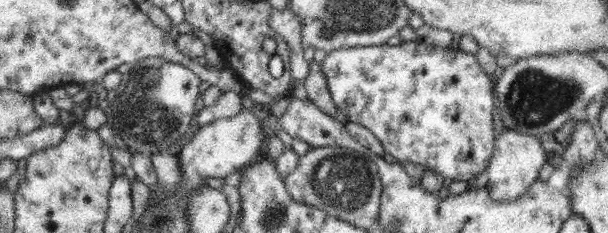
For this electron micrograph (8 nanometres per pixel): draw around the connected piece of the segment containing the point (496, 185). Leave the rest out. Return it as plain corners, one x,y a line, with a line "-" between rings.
504,128
494,140
494,152
485,169
488,175
486,186
491,198
496,203
518,199
538,180
538,171
546,162
545,151
537,136
523,135
519,131

